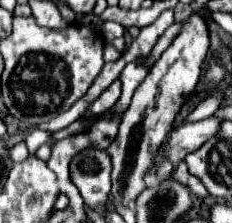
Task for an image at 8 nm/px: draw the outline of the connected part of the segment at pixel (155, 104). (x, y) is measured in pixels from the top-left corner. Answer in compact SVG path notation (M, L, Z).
M191 16L189 20L185 20L183 32L163 52L163 56L157 60L153 70L135 90L131 106L119 124L119 134L113 140L113 144L107 148L113 160L113 172L111 172L111 180L113 180L111 194L115 196L113 204L127 206L145 188L143 178L153 164L153 156L159 144L165 140L165 136L173 128L173 120L179 114L179 110L185 106L187 96L193 94L197 88L207 50L209 50L207 24L199 16Z

